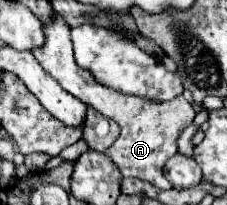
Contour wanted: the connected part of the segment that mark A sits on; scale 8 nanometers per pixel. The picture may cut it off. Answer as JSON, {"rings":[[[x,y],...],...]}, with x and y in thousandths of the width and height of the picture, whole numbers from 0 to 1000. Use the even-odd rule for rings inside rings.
{"rings":[[[247,83],[229,112],[194,122],[194,171],[203,171],[194,229],[141,249],[159,298],[185,317],[185,337],[220,356],[238,385],[256,385],[256,405],[291,454],[326,463],[370,512],[423,532],[458,571],[520,600],[529,659],[502,688],[502,707],[467,727],[467,756],[502,776],[537,863],[608,863],[626,883],[670,893],[696,922],[758,922],[714,824],[722,824],[722,795],[784,737],[775,688],[793,639],[855,590],[863,541],[846,532],[846,512],[811,483],[806,463],[767,473],[758,493],[731,493],[731,502],[652,502],[634,483],[590,483],[581,463],[529,463],[511,444],[485,444],[476,424],[423,405],[405,366],[388,366],[335,317],[317,268],[308,132],[273,93]]]}

